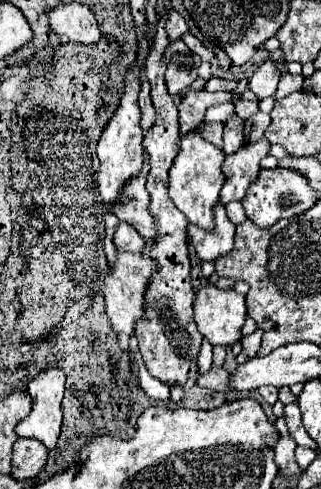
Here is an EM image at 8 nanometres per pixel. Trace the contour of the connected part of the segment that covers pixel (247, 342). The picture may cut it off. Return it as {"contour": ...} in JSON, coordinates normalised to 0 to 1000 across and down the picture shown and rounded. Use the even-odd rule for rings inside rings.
{"contour":[[[810,673],[791,677],[785,685],[760,689],[748,701],[754,701],[766,726],[773,726],[773,730],[791,730],[791,726],[804,722],[804,714],[810,714],[810,701],[816,701],[816,677],[810,677]]]}

